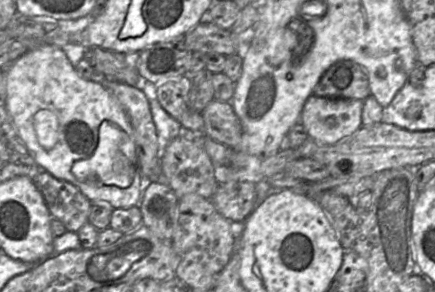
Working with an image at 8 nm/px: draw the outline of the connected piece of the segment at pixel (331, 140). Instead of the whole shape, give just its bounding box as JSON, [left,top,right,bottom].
[300,95,363,144]

